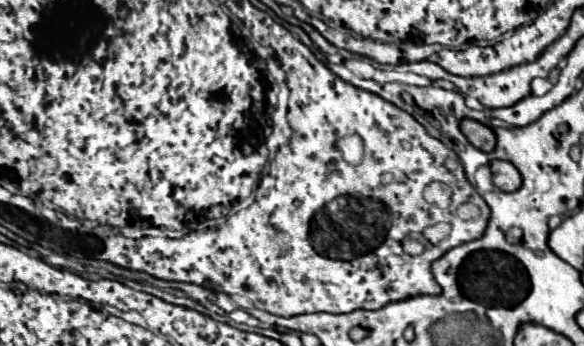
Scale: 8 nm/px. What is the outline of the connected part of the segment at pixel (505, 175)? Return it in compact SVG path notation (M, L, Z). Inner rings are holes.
M494 160L490 164L490 168L492 168L492 180L494 180L496 188L500 188L502 192L514 192L522 186L522 176L512 162Z

